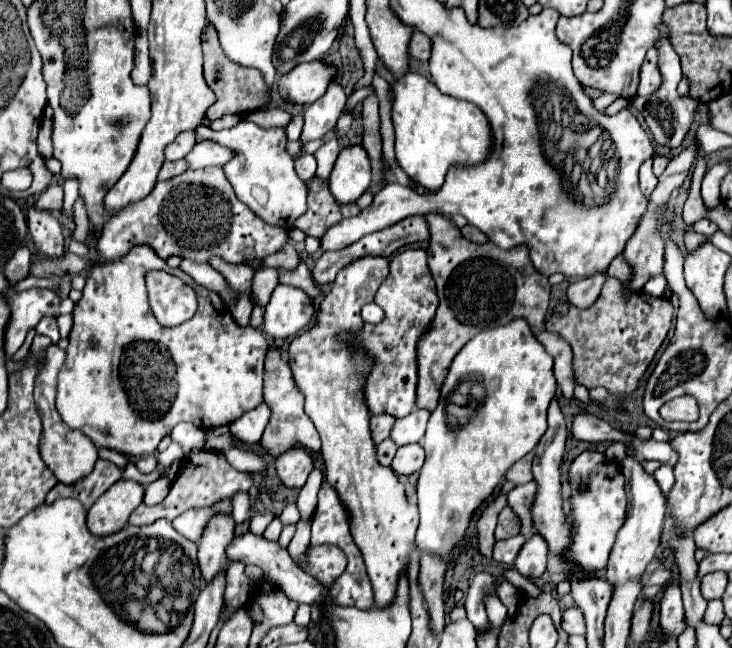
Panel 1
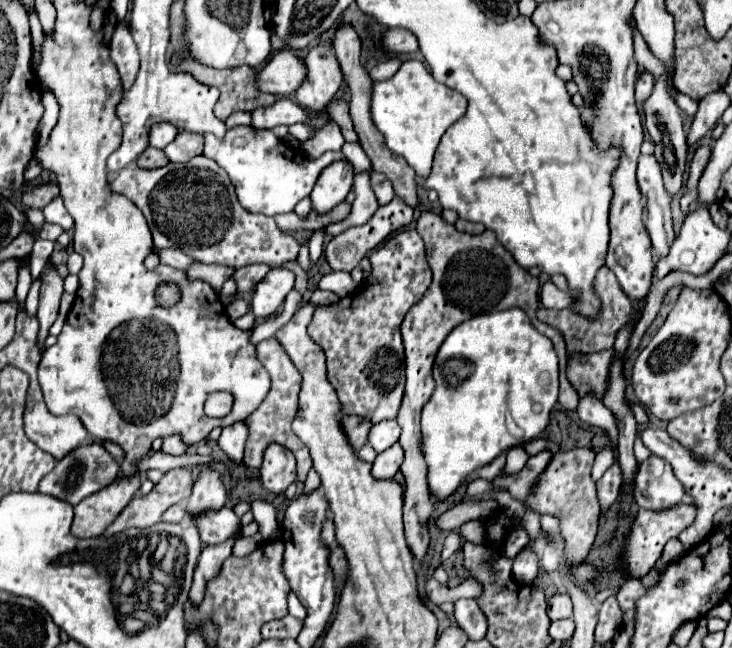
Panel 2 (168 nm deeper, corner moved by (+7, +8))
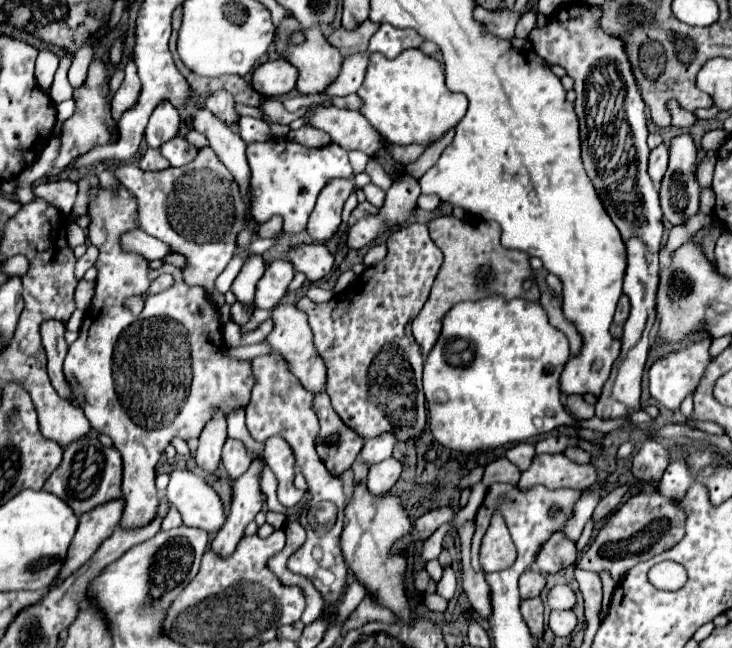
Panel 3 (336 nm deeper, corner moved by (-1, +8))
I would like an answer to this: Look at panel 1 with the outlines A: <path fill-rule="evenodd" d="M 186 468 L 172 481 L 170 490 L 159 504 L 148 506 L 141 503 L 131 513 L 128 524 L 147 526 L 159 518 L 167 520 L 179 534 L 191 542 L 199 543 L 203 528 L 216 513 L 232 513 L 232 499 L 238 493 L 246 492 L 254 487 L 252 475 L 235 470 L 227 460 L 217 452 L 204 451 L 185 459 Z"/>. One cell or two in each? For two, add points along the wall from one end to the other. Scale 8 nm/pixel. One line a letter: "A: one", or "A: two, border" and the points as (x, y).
A: two, border (231, 499), (223, 498), (210, 506), (187, 509), (170, 522)

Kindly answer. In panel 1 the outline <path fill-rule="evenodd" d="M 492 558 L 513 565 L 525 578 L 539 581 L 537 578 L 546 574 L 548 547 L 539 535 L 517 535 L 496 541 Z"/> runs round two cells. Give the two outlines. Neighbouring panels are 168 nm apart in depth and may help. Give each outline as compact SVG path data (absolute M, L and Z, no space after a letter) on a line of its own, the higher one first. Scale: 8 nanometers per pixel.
M532 535L525 541L513 567L525 578L539 581L539 576L545 576L548 563L548 547L539 535Z
M517 535L512 538L506 538L505 540L496 541L492 558L496 562L502 562L506 565L514 565L521 548L525 544L528 537Z

